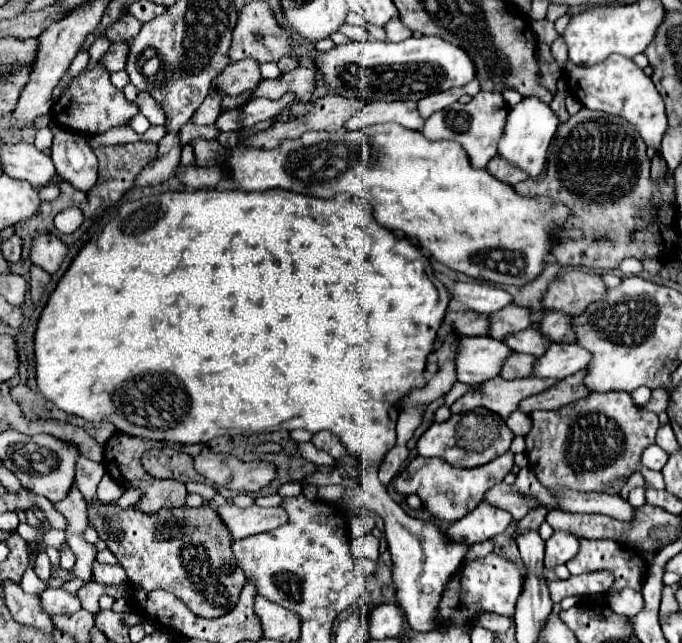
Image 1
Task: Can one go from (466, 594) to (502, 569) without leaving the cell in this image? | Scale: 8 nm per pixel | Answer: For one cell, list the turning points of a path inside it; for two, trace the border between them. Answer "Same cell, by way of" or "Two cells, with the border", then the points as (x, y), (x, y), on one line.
Same cell, by way of (484, 589)

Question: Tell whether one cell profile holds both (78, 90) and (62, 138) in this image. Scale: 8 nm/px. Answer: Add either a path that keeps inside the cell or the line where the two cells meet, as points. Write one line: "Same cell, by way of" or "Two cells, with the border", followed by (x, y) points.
Two cells, with the border (51, 119), (53, 121), (56, 121), (59, 125), (62, 125), (63, 127), (70, 129), (72, 132), (86, 133), (92, 136)

